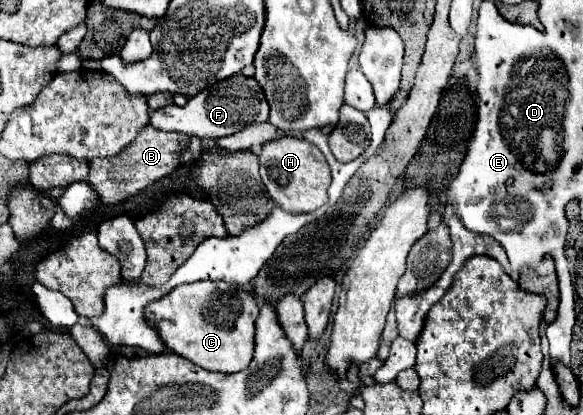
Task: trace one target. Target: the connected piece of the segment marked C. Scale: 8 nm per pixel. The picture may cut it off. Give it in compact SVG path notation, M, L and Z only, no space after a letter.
M196 282L174 288L162 300L146 306L146 318L160 330L168 348L214 372L246 370L254 356L254 332L258 302L248 286L236 288L224 282Z

